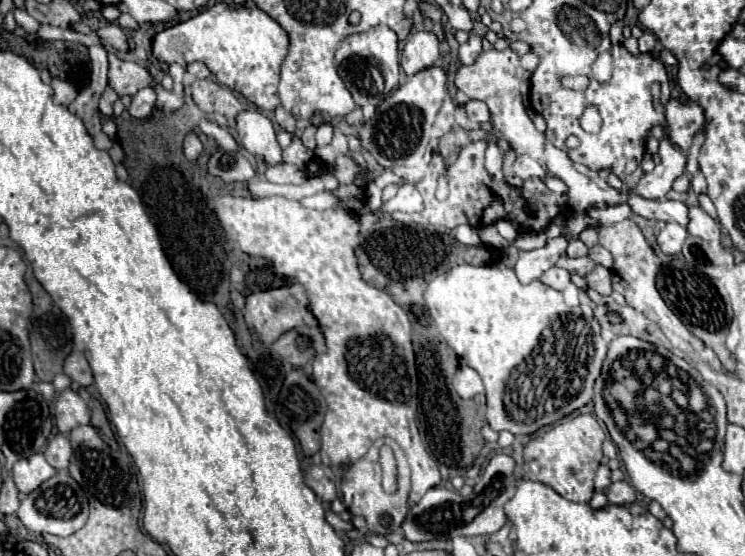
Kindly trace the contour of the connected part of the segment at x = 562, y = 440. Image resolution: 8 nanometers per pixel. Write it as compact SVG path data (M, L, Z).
M582 413L578 417L556 423L540 437L532 437L524 445L524 463L530 475L552 487L558 495L574 503L590 501L594 493L594 475L602 461L602 441L606 433L602 431L598 419L592 413Z

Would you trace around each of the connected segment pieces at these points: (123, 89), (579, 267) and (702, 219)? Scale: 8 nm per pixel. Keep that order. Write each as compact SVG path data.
M112 51L108 53L108 61L110 61L110 71L108 71L108 85L122 97L122 95L134 95L136 91L144 89L144 87L154 87L156 79L152 77L152 73L134 63L134 61L122 61L118 59Z
M564 253L561 255L556 266L568 269L568 271L572 271L572 273L578 273L580 277L586 277L586 275L596 267L596 263L594 263L590 257L576 257L576 259L570 259L570 257L567 257Z
M690 207L688 233L694 235L694 237L704 239L710 245L710 249L714 249L714 251L720 251L722 249L718 223L708 213L704 213L700 207Z

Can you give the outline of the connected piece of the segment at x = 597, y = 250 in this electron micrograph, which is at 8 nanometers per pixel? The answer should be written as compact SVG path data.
M592 247L590 251L588 251L590 255L592 255L592 259L598 263L598 265L604 265L604 267L612 267L612 255L606 251L606 249L602 249L602 247Z

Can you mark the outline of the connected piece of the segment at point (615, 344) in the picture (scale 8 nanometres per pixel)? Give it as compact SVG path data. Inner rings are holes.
M620 335L620 337L616 337L616 339L610 343L610 347L608 347L608 357L622 357L622 355L626 355L630 349L642 351L642 339L632 337L632 335Z

